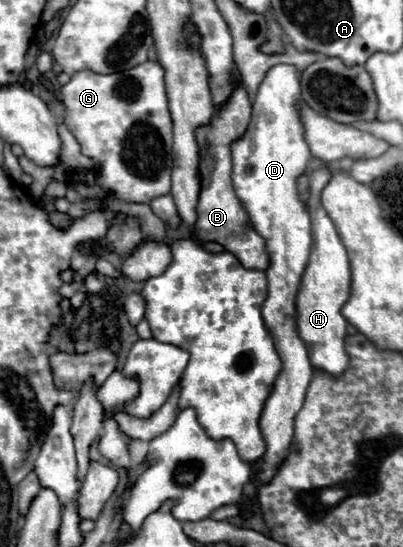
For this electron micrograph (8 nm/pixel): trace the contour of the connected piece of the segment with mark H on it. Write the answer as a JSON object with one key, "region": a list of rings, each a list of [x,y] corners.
{"region":[[[313,160],[309,164],[309,180],[311,180],[311,198],[309,198],[309,214],[313,224],[313,248],[311,260],[303,272],[303,280],[297,292],[297,334],[307,344],[309,360],[315,370],[323,370],[329,376],[341,376],[349,366],[349,356],[345,352],[345,336],[347,336],[347,320],[341,314],[345,300],[349,298],[349,260],[345,246],[341,244],[333,222],[325,216],[325,210],[319,202],[321,188],[329,182],[329,170],[323,160]]]}

